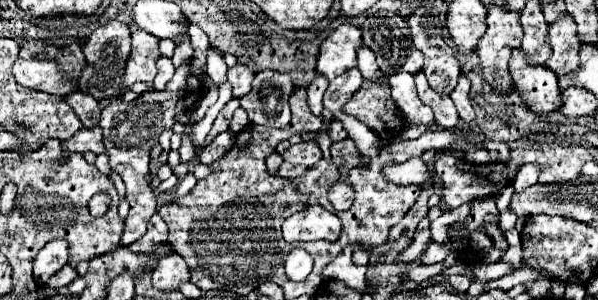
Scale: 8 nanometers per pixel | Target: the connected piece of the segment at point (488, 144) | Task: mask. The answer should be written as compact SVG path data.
M485 140L485 142L481 142L481 146L491 152L491 162L503 162L503 160L509 158L509 146L503 144L503 142Z

